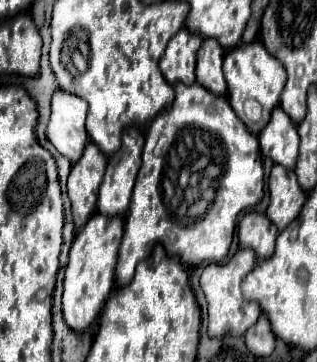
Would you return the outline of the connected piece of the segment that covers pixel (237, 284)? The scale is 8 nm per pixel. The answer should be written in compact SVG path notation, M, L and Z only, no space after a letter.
M239 248L235 256L227 264L209 264L205 266L201 274L201 288L205 292L207 304L209 304L209 336L223 336L223 334L233 334L233 336L243 336L249 326L253 326L261 314L261 308L257 302L247 302L241 292L241 280L251 272L255 266L257 258L253 250Z

